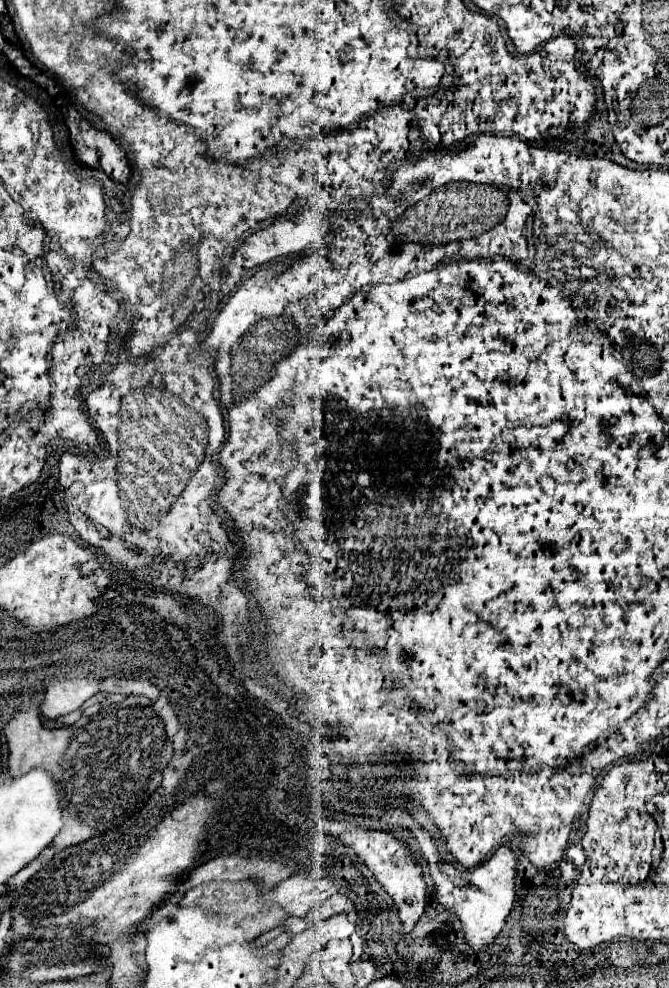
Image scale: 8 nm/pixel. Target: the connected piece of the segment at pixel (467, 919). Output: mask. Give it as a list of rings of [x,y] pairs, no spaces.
[[[510,845],[498,847],[498,851],[486,861],[484,865],[478,865],[474,869],[460,869],[456,863],[448,863],[438,857],[438,863],[430,865],[430,877],[436,887],[434,897],[440,905],[454,911],[456,917],[464,923],[466,941],[472,949],[482,949],[498,937],[498,933],[504,927],[504,921],[514,905],[516,899],[516,881],[518,881],[518,857],[510,849]]]

